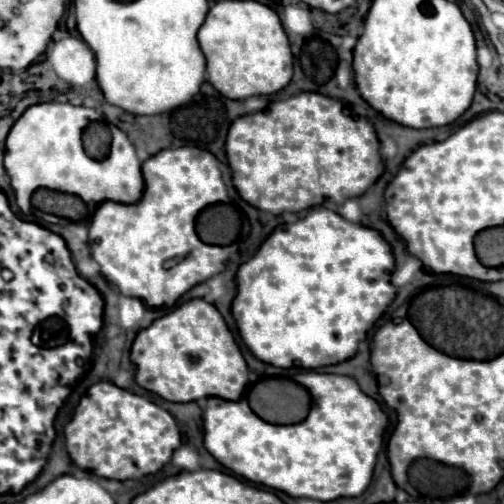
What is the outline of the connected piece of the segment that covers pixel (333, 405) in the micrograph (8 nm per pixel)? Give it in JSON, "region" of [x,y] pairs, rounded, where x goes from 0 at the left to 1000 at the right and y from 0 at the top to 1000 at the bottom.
{"region":[[[601,738],[601,746],[593,746],[593,762],[609,762],[621,786],[617,825],[609,825],[601,841],[530,841],[526,833],[514,833],[506,817],[498,817],[490,794],[458,798],[442,790],[411,790],[415,798],[407,806],[407,837],[403,837],[407,889],[466,940],[506,960],[569,976],[581,988],[621,988],[653,996],[669,988],[716,984],[736,960],[740,929],[760,881],[760,861],[772,841],[772,825],[760,817],[748,794],[728,786],[712,770],[712,762],[692,746]]]}

